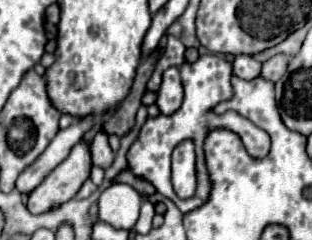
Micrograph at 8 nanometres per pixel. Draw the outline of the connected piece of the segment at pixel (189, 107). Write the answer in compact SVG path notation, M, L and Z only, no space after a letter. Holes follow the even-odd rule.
M201 55L195 63L183 63L179 67L181 71L181 81L183 81L183 89L185 89L185 99L181 103L181 107L173 113L173 115L163 115L159 113L157 117L147 117L147 121L143 123L135 143L131 145L129 153L127 153L127 163L133 175L149 181L155 189L163 189L163 195L169 197L173 203L177 203L177 207L181 209L181 213L193 211L197 207L201 207L209 193L211 193L211 177L207 171L207 163L205 163L205 151L203 151L203 143L209 137L209 133L213 129L229 129L233 133L237 133L247 149L247 153L253 159L263 159L269 153L271 147L271 139L269 135L255 127L249 119L243 117L217 117L213 113L213 107L221 101L227 101L233 97L233 85L231 85L231 77L233 77L233 69L231 63L217 57L217 55ZM185 139L193 139L195 141L195 151L197 151L197 193L191 199L179 199L171 187L171 153L173 149L185 141Z

